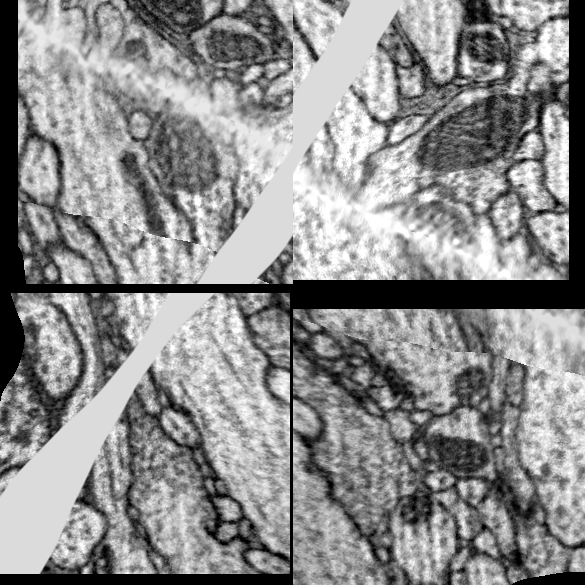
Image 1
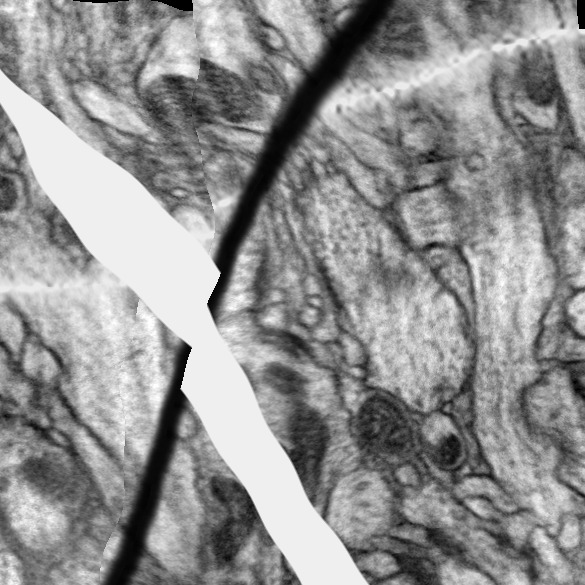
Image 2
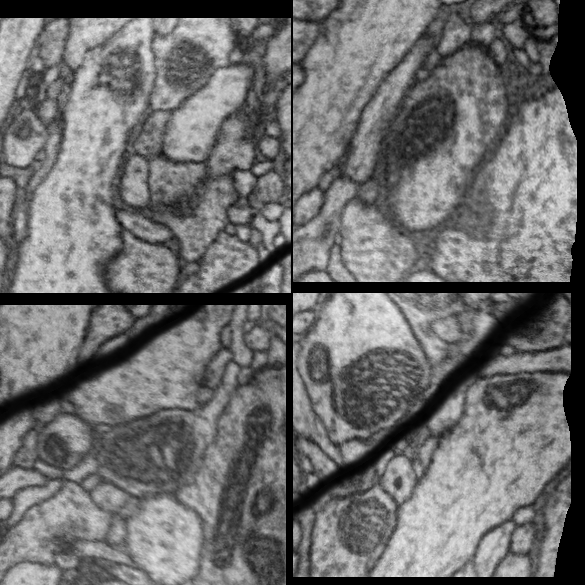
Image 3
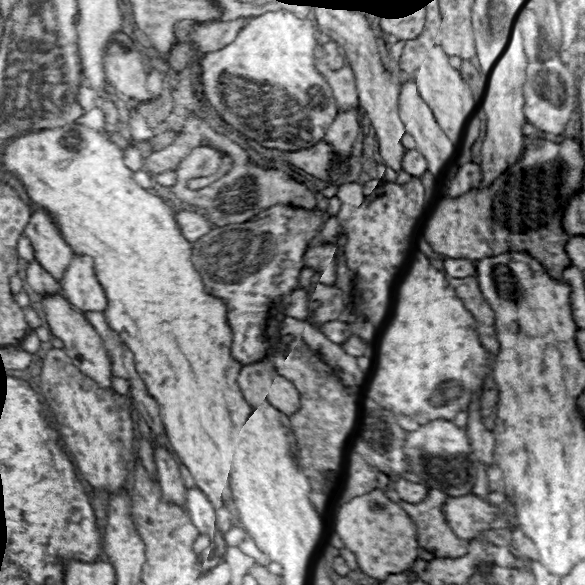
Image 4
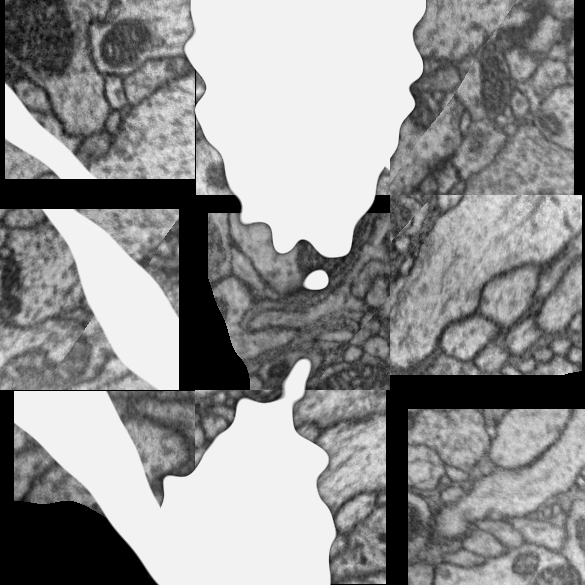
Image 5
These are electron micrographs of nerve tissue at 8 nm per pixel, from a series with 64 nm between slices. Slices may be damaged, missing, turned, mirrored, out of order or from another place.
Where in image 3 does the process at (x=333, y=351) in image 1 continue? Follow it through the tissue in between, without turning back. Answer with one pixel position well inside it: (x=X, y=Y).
(x=259, y=339)

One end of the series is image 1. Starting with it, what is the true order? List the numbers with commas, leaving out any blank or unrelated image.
1, 5, 4, 2, 3

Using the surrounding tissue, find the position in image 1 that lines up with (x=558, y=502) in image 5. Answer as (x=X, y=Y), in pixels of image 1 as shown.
(x=269, y=30)

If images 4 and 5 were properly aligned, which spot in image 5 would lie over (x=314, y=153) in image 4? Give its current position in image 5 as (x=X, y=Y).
(x=580, y=566)

